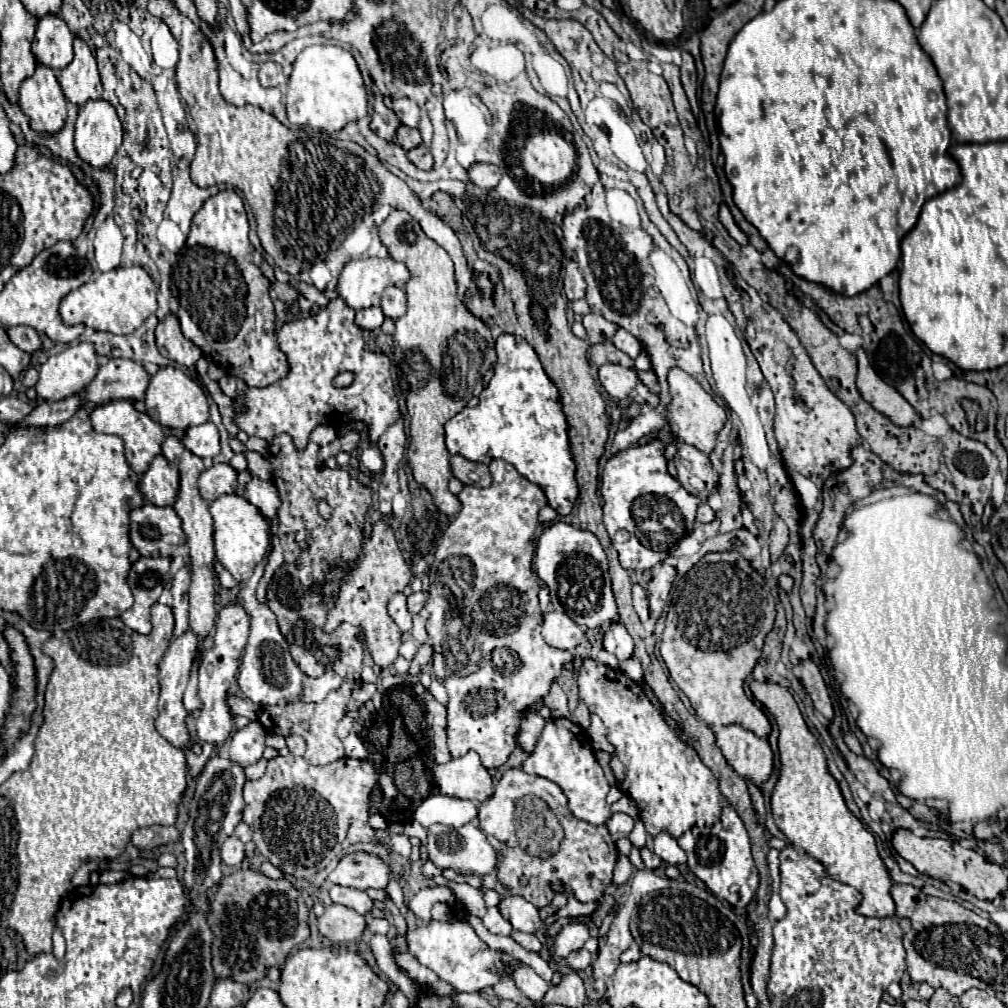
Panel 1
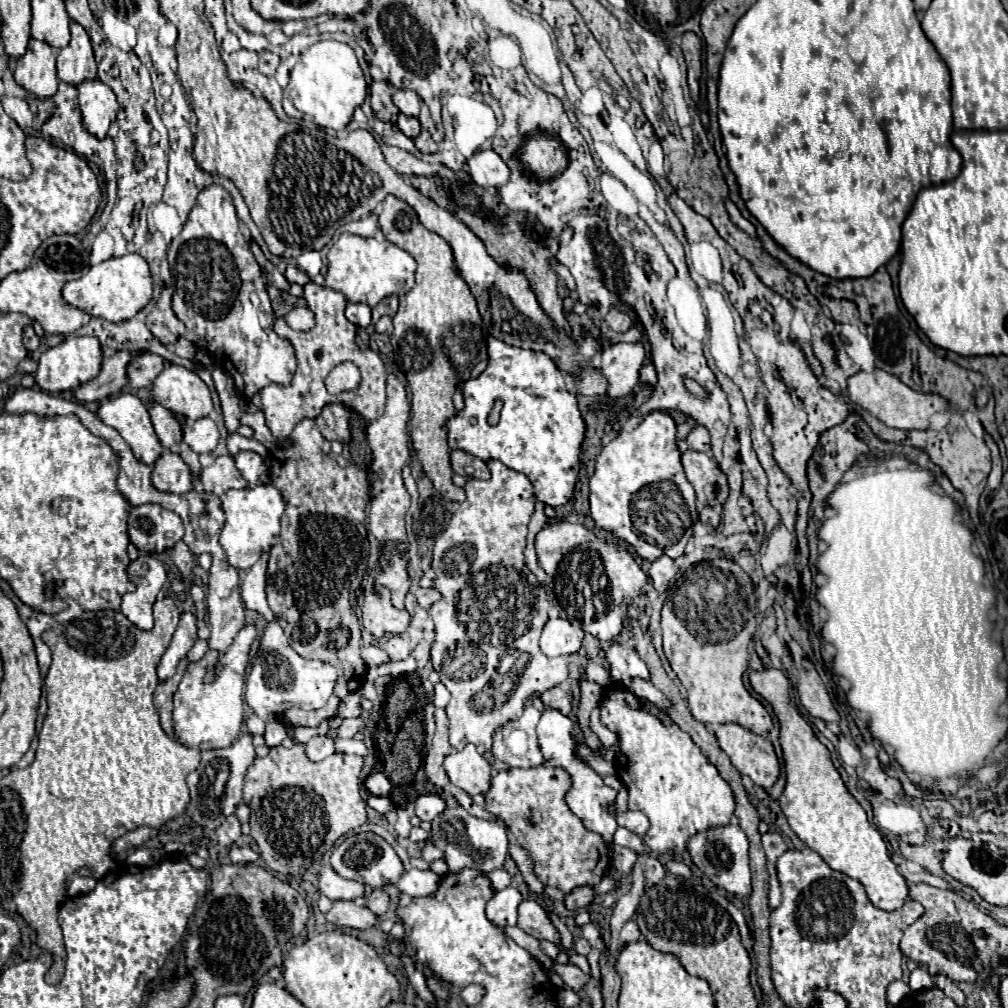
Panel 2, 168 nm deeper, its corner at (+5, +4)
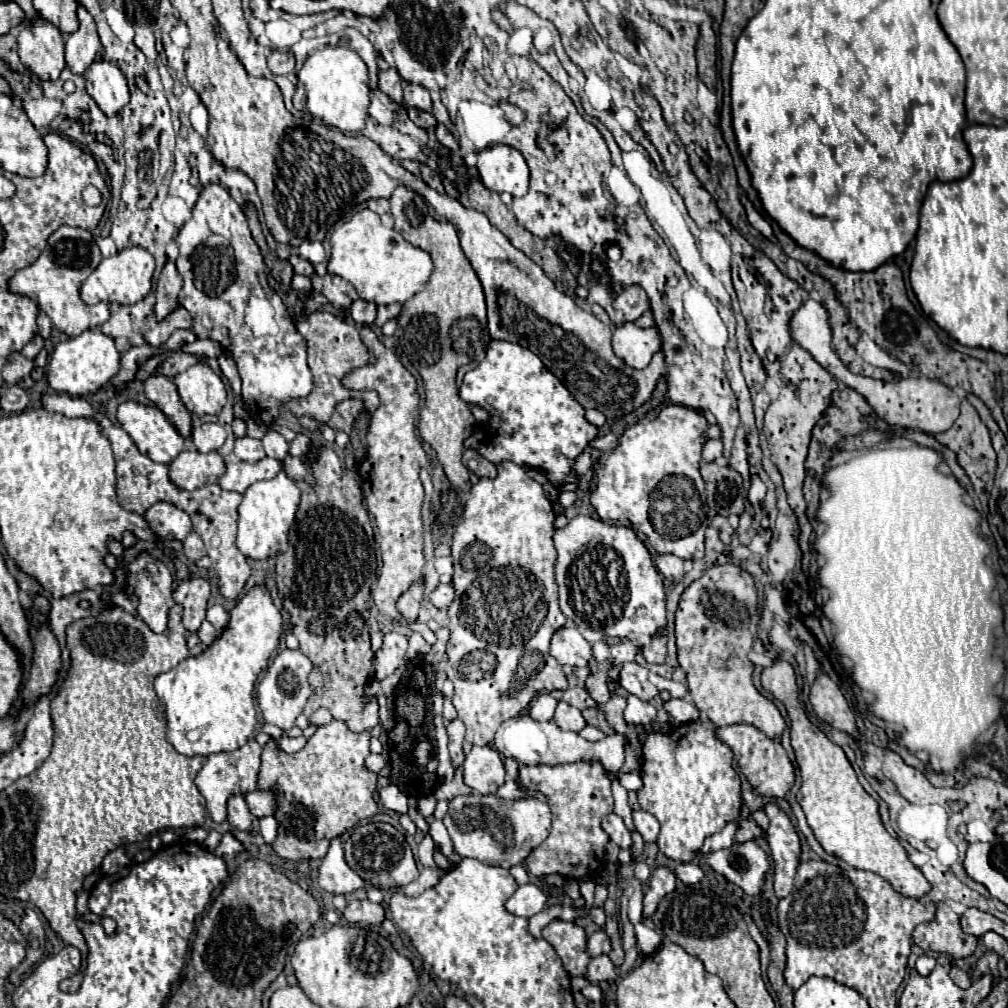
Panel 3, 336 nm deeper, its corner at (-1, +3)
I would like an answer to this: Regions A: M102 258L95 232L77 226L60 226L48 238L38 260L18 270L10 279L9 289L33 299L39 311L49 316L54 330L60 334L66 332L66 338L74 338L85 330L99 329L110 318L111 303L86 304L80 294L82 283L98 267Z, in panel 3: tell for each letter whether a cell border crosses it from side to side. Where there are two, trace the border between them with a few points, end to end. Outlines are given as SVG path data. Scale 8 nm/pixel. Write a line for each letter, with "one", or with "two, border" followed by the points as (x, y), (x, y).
A: one

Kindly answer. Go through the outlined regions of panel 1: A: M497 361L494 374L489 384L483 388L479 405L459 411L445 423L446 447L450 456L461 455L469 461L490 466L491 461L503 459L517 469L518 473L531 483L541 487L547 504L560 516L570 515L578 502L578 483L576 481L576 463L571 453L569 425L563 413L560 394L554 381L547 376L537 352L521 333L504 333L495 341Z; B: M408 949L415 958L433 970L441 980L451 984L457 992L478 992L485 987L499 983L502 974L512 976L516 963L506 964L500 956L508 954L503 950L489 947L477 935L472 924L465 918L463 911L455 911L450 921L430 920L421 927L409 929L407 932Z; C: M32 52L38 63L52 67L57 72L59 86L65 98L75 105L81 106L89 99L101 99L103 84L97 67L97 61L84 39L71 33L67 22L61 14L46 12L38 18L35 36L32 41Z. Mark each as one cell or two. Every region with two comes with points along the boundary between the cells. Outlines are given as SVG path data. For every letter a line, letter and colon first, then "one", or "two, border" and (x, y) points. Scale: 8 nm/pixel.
A: one
B: one
C: two, border (75, 36), (72, 42), (72, 59), (57, 73)

